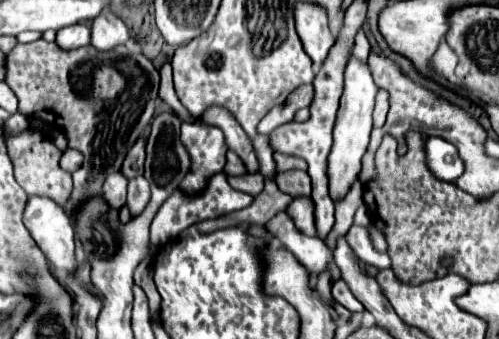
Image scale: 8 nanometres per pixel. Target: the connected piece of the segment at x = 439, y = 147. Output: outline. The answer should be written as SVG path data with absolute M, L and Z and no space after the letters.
M430 136L426 140L426 165L432 167L432 175L442 181L454 181L462 173L462 161L456 147L441 137Z

